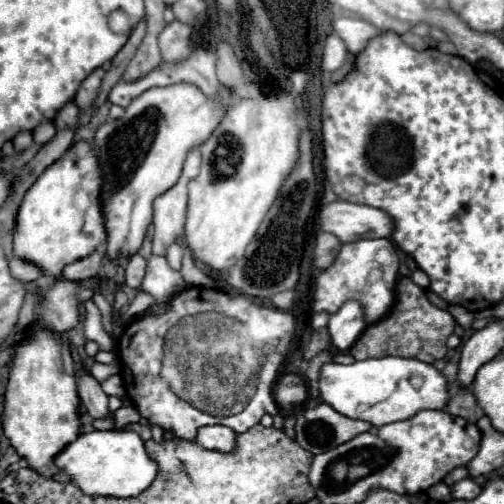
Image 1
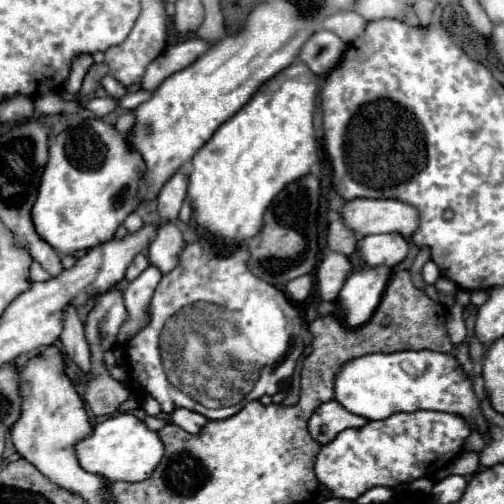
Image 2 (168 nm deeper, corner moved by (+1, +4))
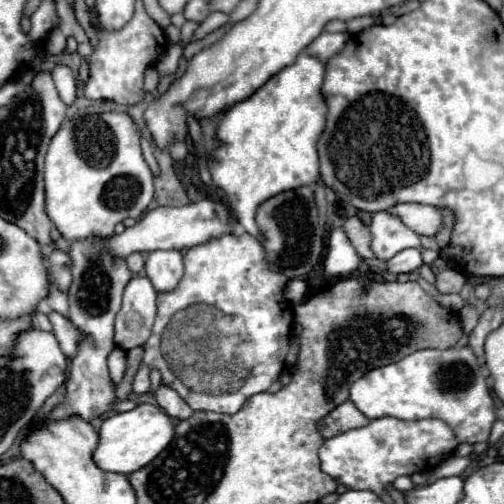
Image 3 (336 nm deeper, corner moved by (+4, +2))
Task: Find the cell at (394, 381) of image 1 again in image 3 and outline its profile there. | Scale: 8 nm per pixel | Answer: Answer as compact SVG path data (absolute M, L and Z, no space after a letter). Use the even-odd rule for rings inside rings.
M469 346L449 350L417 350L399 362L373 368L349 388L349 400L369 418L395 416L401 420L439 418L447 422L459 442L487 442L495 422L495 406L487 386L485 368L477 366L477 358Z

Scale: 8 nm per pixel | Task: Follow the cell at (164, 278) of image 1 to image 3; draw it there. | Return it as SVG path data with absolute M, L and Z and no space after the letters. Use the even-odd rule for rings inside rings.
M133 276L123 294L123 308L115 320L115 344L123 350L143 346L155 322L153 284L147 276Z

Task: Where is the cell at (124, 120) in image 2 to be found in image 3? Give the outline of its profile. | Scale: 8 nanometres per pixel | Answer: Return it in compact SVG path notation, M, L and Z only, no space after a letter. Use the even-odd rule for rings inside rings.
M141 138L141 150L143 150L145 162L149 164L151 172L153 172L153 174L157 174L157 172L159 172L159 166L157 166L157 162L155 162L155 158L153 158L153 148L151 148L151 144L149 144L149 140L147 140L147 138Z

